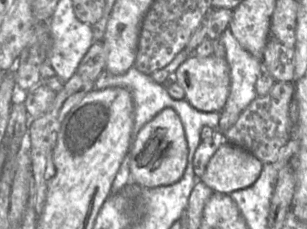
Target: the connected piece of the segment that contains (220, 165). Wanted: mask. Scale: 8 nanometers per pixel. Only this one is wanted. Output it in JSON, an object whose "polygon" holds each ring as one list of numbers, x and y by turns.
{"polygon":[[225,142,212,156,199,181,214,192,230,194,253,185,262,166,253,154]]}

